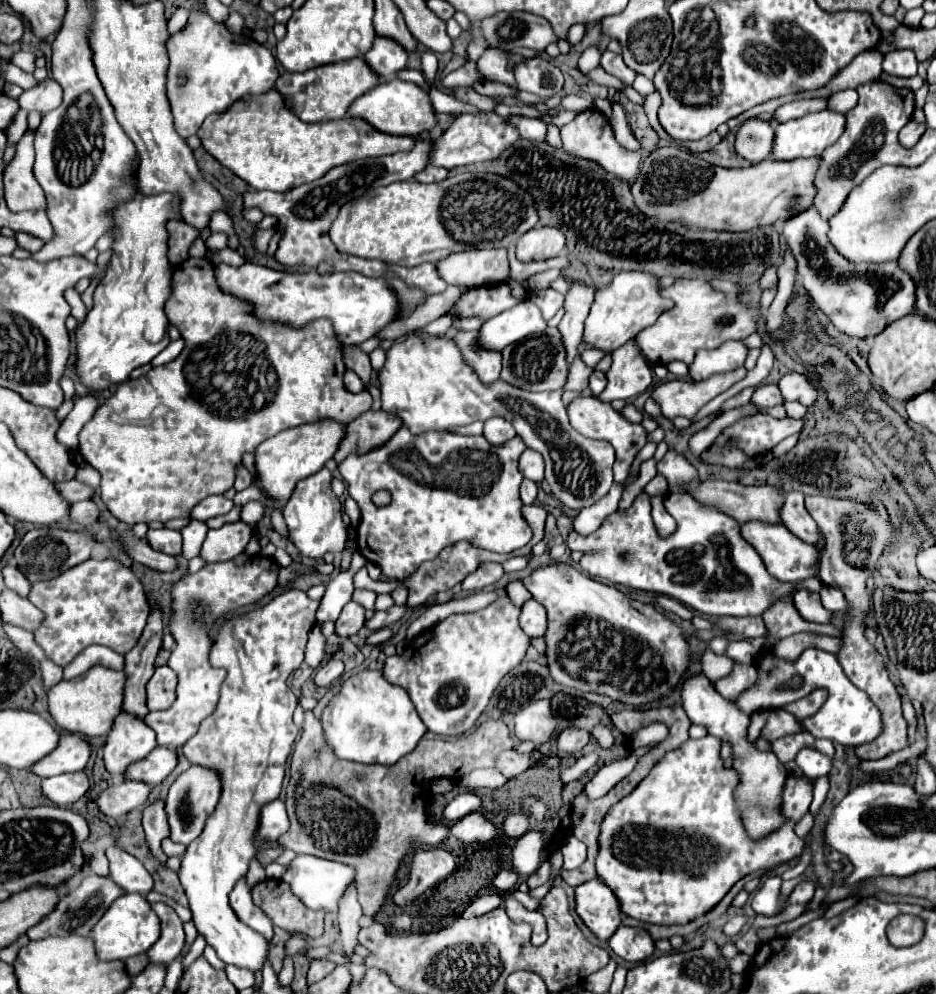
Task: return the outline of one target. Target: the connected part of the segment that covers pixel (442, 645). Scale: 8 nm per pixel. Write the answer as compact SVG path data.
M501 598L483 610L453 614L415 640L407 642L405 654L385 660L383 676L407 690L425 726L447 726L447 736L473 728L489 704L501 678L525 656L529 638L519 628L519 608Z

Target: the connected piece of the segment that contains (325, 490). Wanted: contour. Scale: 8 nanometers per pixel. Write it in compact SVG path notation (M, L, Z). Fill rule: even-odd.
M323 468L317 474L301 480L291 498L287 500L287 508L283 508L283 516L289 528L289 540L307 558L323 558L327 552L339 554L345 550L347 524L341 518L341 502L331 492L331 478L333 474Z

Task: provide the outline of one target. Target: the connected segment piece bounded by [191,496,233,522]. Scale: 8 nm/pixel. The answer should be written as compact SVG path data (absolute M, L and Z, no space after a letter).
M209 496L209 498L205 498L205 500L197 506L197 510L199 510L199 516L201 516L201 518L191 518L191 520L201 520L201 522L205 522L205 520L209 520L209 518L213 518L213 516L221 516L221 514L231 512L231 510L233 510L233 502L227 500L227 498L223 498L223 496Z

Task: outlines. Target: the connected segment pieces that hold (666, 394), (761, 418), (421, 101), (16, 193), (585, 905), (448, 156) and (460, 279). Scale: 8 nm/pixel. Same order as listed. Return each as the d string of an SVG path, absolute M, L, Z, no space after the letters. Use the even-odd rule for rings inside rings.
M671 380L655 388L653 396L661 404L662 415L669 419L677 416L695 418L695 414L719 392L725 392L729 386L711 386L703 382L689 380Z
M757 414L751 418L743 418L733 426L725 428L715 442L723 444L727 438L731 438L731 440L737 440L739 448L745 454L757 456L761 450L769 450L777 446L787 436L799 434L801 426L803 426L801 420L793 420L793 418L777 420L769 414Z
M397 78L381 82L371 92L357 98L349 108L349 114L365 118L377 130L383 130L387 134L399 134L399 136L401 134L403 136L419 136L437 126L437 112L433 110L429 94L421 86L417 86L413 82L397 80Z
M25 132L17 144L5 174L5 202L11 212L45 210L45 194L33 176L33 132Z
M599 878L577 886L575 900L577 914L599 940L609 940L617 926L623 922L619 898L615 898L615 894L611 894L611 888L605 882L599 882Z
M483 112L483 114L459 114L455 122L435 140L431 140L431 154L429 154L429 164L433 166L443 166L443 168L455 168L455 166L465 166L465 164L475 164L483 160L497 158L505 148L509 148L515 140L519 138L517 130L505 120L493 112Z
M507 248L455 252L439 260L435 268L449 286L473 288L489 282L505 282L509 278Z

